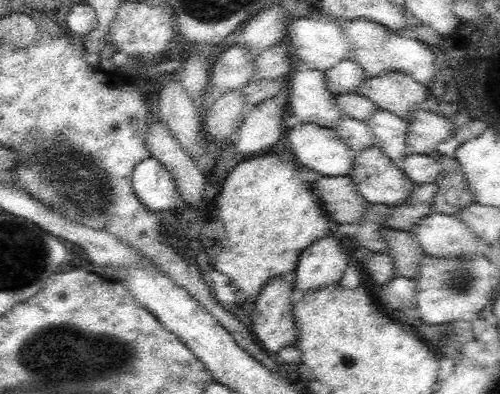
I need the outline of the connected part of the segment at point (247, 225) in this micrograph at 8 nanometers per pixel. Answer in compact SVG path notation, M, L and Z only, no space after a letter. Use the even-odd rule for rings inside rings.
M278 155L238 159L236 169L228 173L224 187L216 199L216 221L224 225L226 235L220 241L220 253L214 259L212 267L220 273L226 273L230 277L230 283L240 289L250 303L258 301L260 291L270 279L294 273L302 251L306 251L308 247L312 247L312 243L336 229L336 225L332 225L332 221L328 219L320 197L316 197L314 185L304 181L302 173L296 167L298 165L292 157L288 157L288 161L282 161L282 157Z

